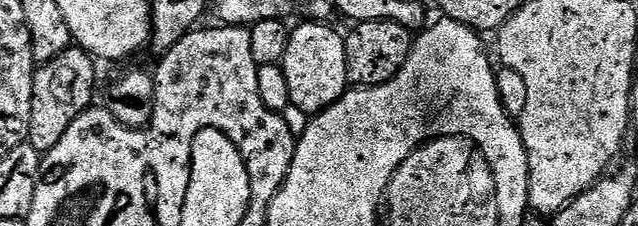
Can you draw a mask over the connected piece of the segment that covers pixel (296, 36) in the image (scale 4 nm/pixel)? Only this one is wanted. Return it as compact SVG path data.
M305 23L289 30L286 50L280 62L288 87L291 106L302 113L317 115L330 105L335 105L347 92L346 43L343 34L329 29L326 23Z

